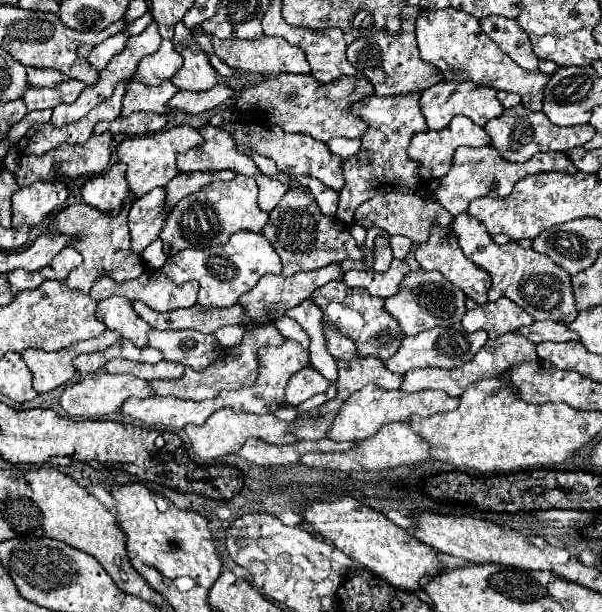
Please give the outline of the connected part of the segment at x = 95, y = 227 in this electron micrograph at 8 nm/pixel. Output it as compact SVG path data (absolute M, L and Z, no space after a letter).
M78 203L78 205L68 205L52 219L52 223L48 227L50 233L58 231L58 233L82 237L80 241L70 243L84 257L84 263L72 270L66 278L66 285L70 289L82 291L88 295L88 291L98 281L98 277L110 277L116 283L124 283L124 281L136 279L138 275L144 273L146 266L140 259L140 255L130 253L130 233L128 233L128 225L126 225L126 215L128 215L128 211L122 211L118 217L108 217L102 211L98 211L86 203Z

